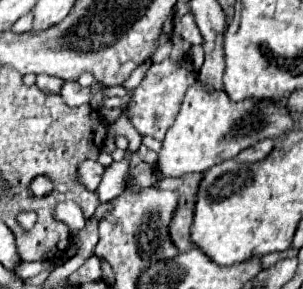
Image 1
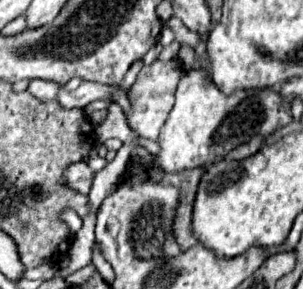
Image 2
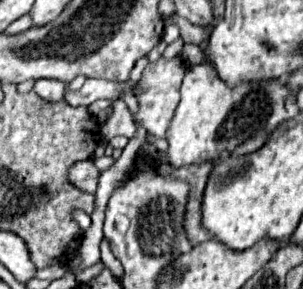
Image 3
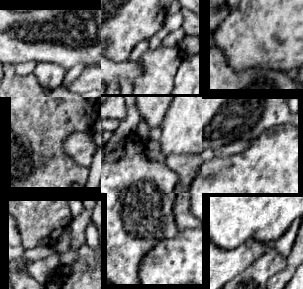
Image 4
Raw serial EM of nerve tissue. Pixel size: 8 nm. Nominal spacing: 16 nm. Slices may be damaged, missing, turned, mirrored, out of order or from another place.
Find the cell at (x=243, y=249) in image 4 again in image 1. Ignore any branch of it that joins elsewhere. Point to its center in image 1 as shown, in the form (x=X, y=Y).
(x=192, y=282)

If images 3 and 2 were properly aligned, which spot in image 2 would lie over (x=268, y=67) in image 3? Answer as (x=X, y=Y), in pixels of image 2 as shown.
(x=263, y=73)

